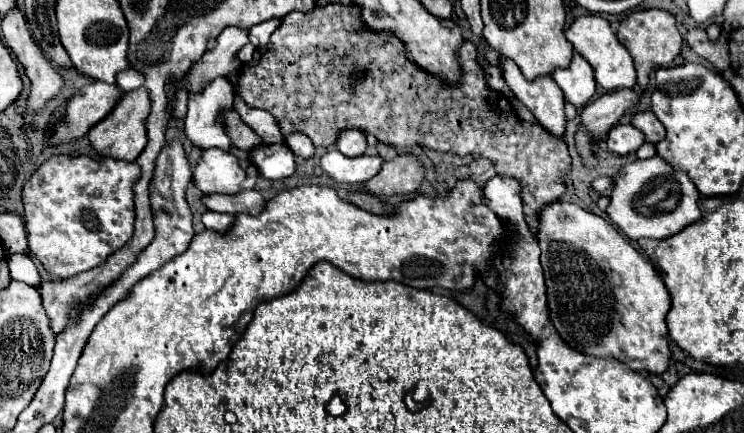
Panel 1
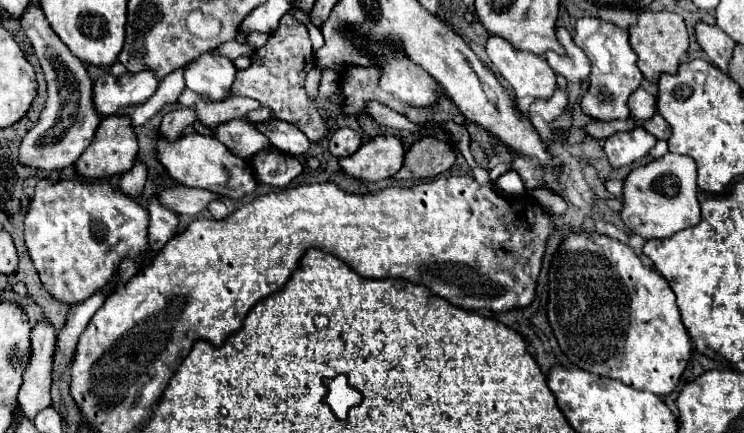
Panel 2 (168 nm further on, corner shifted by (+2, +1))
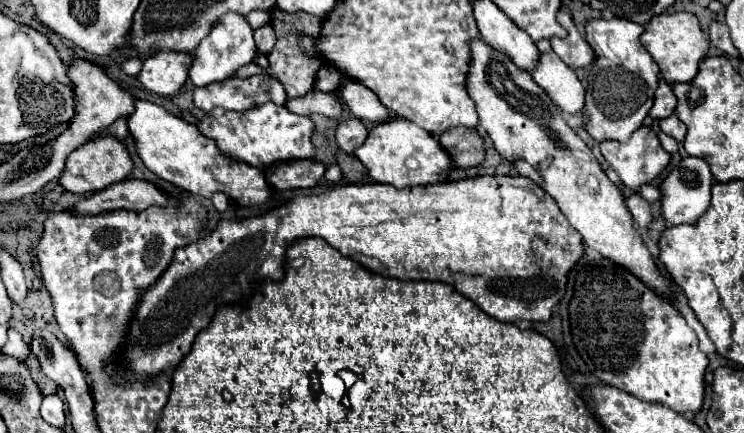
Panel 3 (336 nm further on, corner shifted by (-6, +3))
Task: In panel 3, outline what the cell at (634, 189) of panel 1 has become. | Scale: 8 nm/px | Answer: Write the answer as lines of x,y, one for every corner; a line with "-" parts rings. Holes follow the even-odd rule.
688,156
680,162
680,166
676,166
668,178
662,182
660,190
662,190
662,212
664,218
670,224
682,224
682,222
696,222
696,218
700,218
708,206
710,206
710,188
712,188
712,172
706,160

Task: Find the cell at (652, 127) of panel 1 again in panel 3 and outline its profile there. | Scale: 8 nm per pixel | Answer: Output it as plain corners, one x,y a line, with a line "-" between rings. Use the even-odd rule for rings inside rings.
672,114
672,116
664,118
664,120
660,120
660,128
662,128
664,134
676,138
678,142
682,142
684,136
686,136
686,126
680,122
680,118
678,118
676,114

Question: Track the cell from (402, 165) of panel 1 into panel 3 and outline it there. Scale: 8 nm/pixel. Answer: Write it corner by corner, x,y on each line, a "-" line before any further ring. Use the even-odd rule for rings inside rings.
450,128
440,136
440,144
452,154
456,168
470,168
484,162
484,140
476,128

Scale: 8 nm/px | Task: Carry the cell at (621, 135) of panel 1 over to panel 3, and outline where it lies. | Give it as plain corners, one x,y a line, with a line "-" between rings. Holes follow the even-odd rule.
640,126
640,130
636,130
636,134
632,134
632,138
626,142
626,144
620,144
620,142
602,142
600,144
600,150
602,150
602,156
608,164
610,170
614,170
620,178
620,182
638,192
644,184
650,184
654,178
658,178
664,168
670,164
670,154
662,148
656,132
648,126

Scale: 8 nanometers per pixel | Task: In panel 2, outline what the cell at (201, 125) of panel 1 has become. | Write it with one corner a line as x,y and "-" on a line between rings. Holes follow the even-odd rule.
202,54
196,62
186,66
184,78
186,78
186,88
190,88
202,98
218,102
230,96
234,74
236,68
232,60
214,54

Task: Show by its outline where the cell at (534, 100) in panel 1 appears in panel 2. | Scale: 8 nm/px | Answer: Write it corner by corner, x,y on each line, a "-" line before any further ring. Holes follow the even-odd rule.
490,36
486,52
496,70
512,84
518,98
530,96
534,100
550,98
556,88
556,74
548,62
528,52
516,52
506,40

